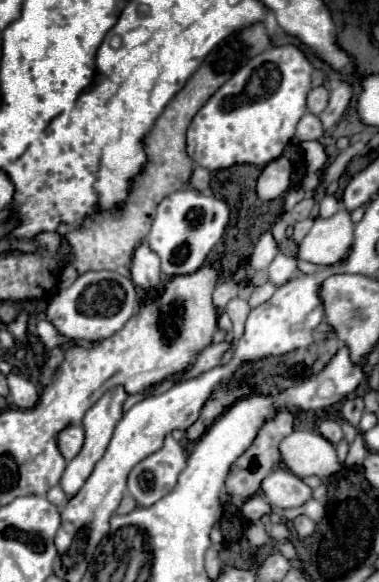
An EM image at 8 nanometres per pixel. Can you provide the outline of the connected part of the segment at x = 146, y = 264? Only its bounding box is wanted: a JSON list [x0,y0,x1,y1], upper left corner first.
[131,242,161,290]

